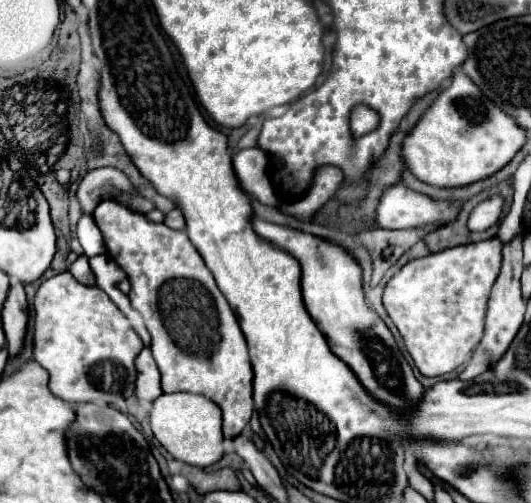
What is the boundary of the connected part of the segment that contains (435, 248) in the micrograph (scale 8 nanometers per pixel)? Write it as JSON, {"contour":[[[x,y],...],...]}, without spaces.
{"contour":[[[458,216],[448,226],[442,226],[438,230],[430,232],[428,236],[424,236],[424,244],[428,246],[430,252],[442,252],[446,248],[454,248],[460,244],[470,244],[470,242],[494,238],[496,232],[498,232],[498,224],[494,224],[492,228],[488,228],[484,232],[470,232],[466,228],[466,216]]]}

